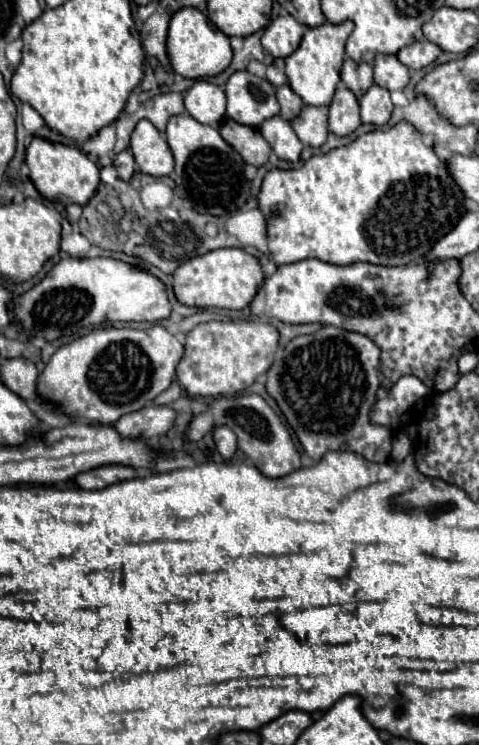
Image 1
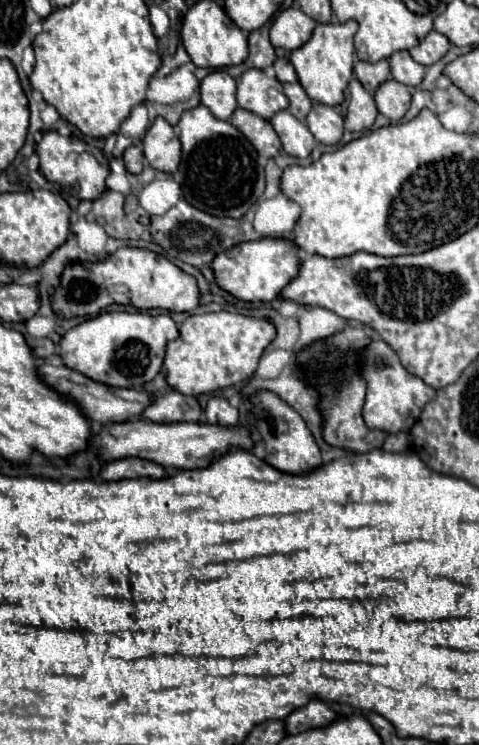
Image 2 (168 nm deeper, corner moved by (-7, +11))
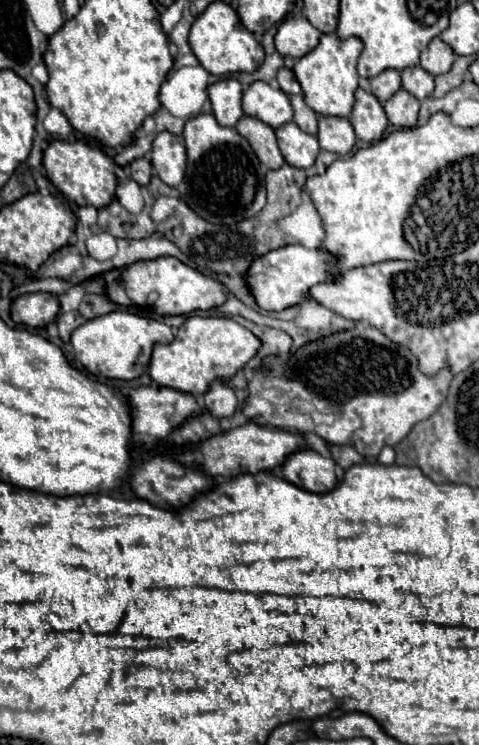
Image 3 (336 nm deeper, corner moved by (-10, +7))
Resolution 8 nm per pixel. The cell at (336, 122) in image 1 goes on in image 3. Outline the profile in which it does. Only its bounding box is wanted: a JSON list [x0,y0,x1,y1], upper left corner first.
[349,88,389,142]

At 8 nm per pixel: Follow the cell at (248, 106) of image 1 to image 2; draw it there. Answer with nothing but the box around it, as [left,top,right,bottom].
[236,68,288,120]

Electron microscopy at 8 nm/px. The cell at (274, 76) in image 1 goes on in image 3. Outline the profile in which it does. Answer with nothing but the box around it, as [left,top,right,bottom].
[277,68,301,96]

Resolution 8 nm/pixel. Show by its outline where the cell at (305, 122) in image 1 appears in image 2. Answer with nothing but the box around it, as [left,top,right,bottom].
[306,102,344,144]

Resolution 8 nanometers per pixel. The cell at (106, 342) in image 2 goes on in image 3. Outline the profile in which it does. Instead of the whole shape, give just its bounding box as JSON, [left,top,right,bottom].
[71,312,173,380]

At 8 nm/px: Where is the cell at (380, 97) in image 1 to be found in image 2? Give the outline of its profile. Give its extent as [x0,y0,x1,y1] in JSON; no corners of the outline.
[374,78,410,120]

